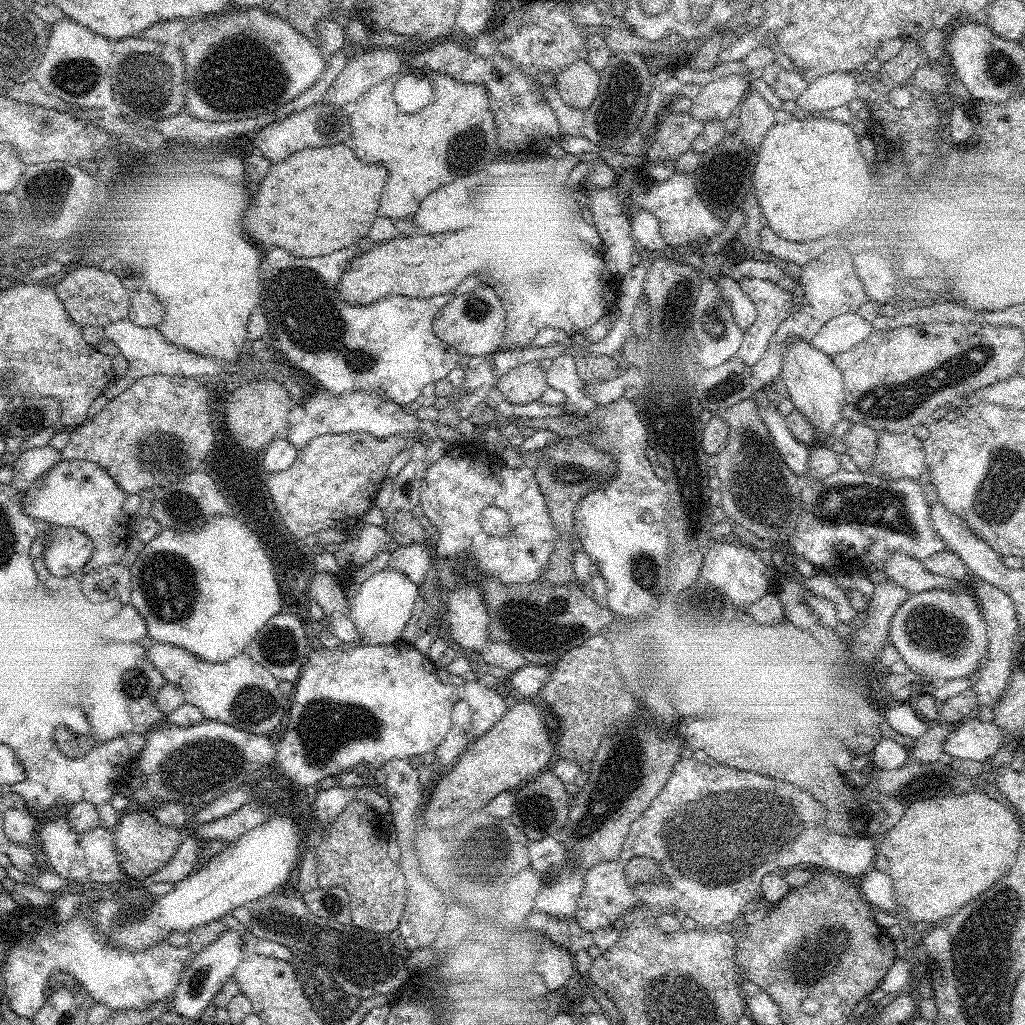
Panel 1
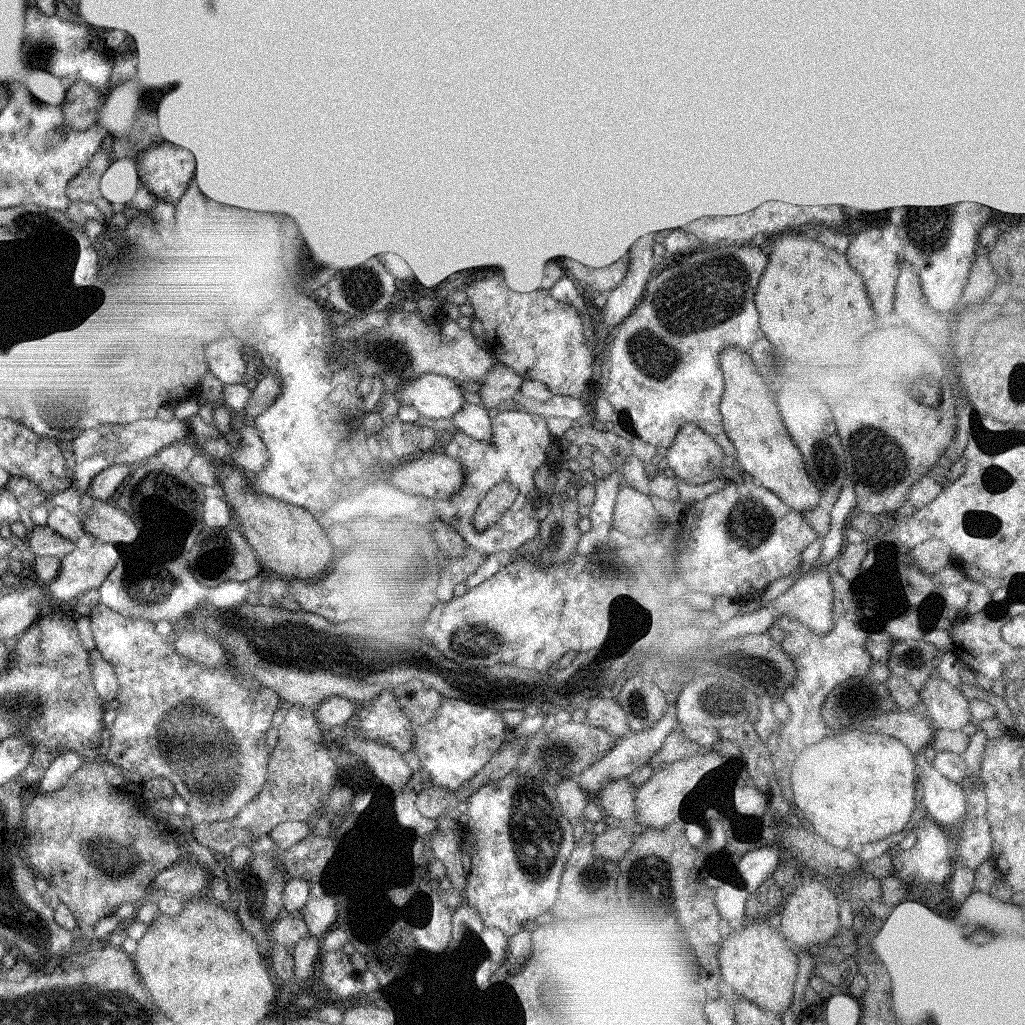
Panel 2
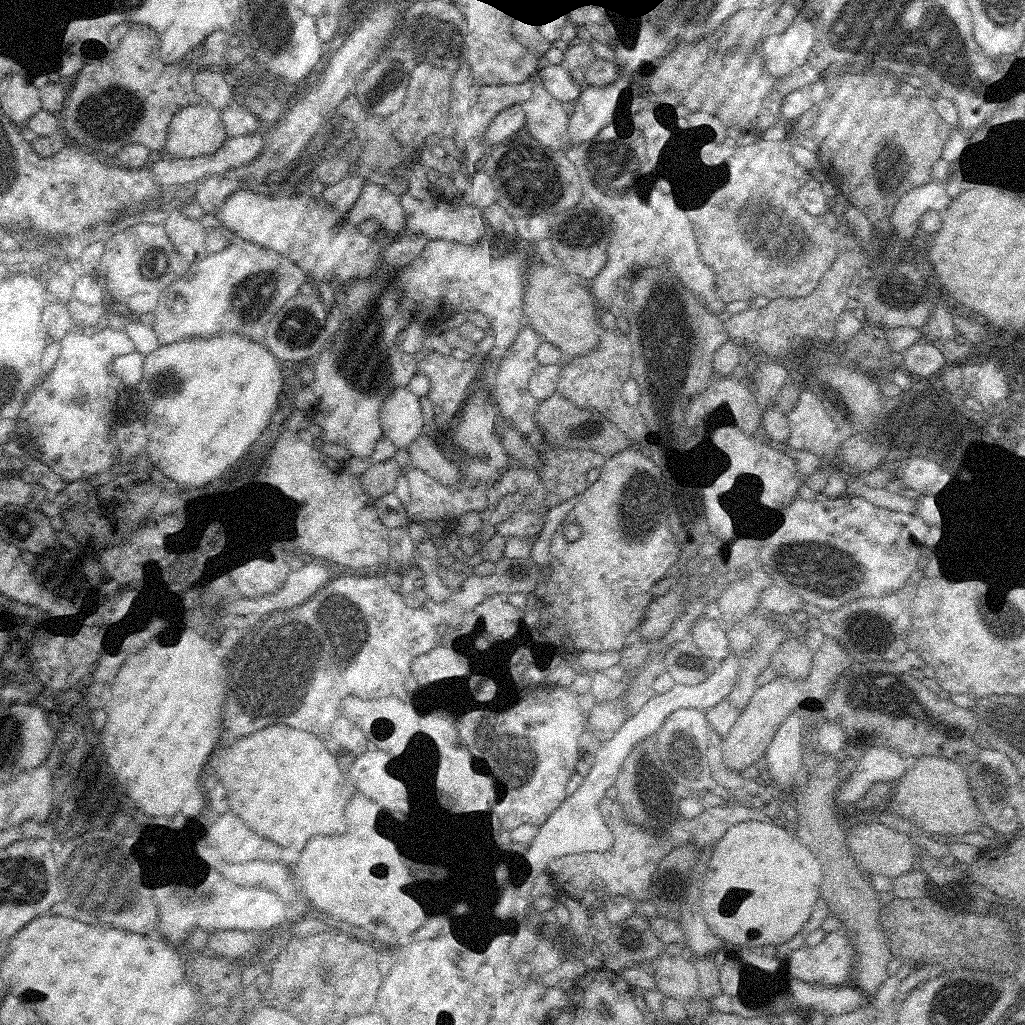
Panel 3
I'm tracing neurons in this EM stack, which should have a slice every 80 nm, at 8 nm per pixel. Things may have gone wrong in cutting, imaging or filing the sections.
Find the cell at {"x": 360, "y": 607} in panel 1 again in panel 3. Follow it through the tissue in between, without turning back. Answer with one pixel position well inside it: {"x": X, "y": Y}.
{"x": 401, "y": 420}

